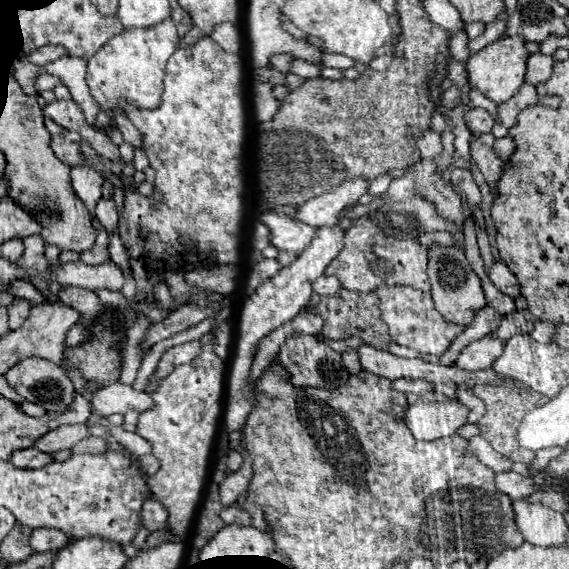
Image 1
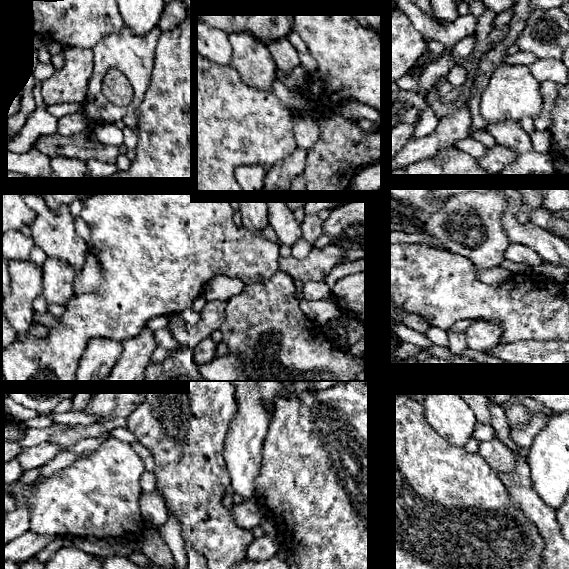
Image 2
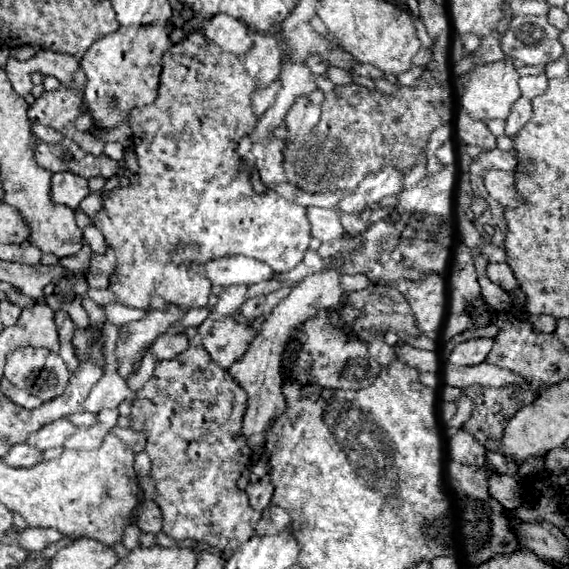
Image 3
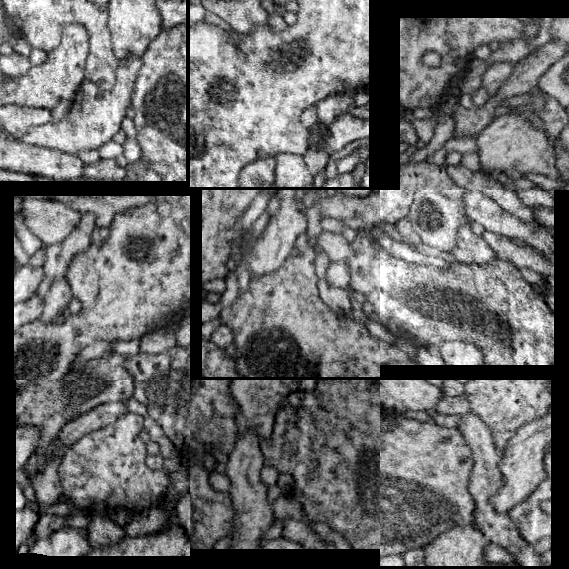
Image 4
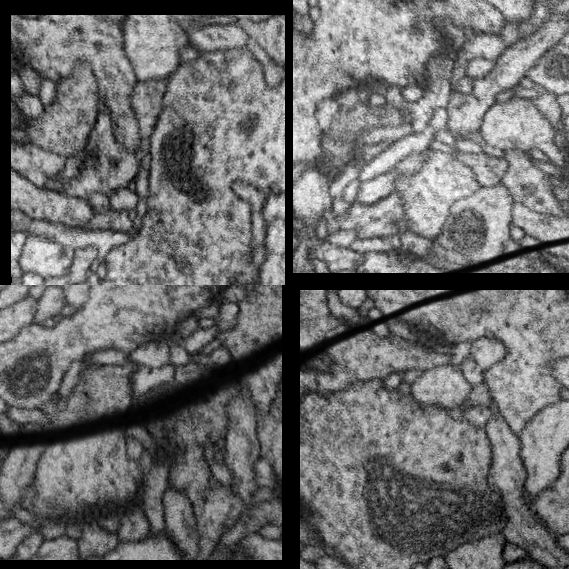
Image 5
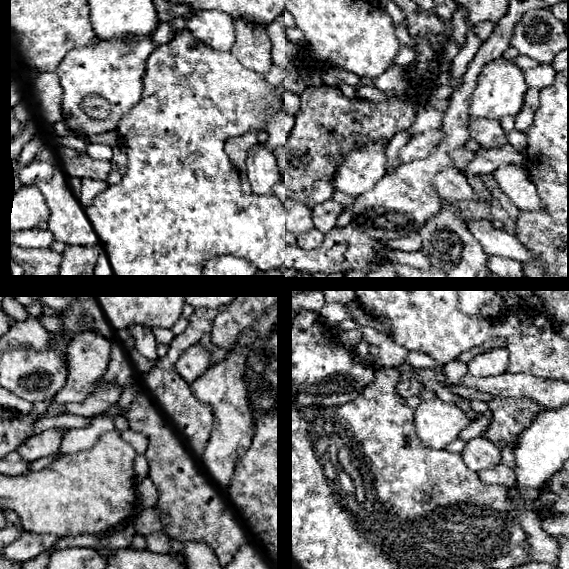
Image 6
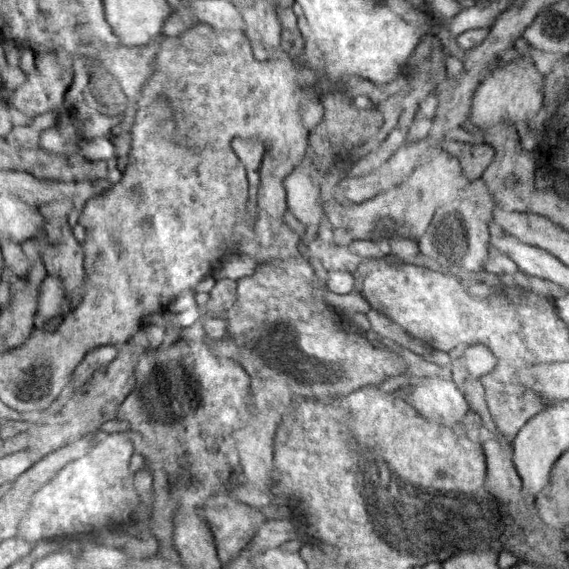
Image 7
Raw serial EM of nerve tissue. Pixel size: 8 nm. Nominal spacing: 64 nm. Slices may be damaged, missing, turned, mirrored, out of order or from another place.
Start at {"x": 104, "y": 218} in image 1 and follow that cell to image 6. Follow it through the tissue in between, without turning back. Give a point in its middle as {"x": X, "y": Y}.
{"x": 91, "y": 187}

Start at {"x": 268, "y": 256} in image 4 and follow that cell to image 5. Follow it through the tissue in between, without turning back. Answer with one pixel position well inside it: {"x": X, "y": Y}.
{"x": 279, "y": 273}

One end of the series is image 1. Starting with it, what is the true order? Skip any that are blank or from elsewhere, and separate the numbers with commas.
1, 3, 6, 2, 7, 5, 4

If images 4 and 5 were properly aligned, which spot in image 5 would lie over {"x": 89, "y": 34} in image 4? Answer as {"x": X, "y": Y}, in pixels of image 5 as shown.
{"x": 100, "y": 61}

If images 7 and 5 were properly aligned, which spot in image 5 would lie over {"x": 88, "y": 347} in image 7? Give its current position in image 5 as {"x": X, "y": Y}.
{"x": 86, "y": 346}

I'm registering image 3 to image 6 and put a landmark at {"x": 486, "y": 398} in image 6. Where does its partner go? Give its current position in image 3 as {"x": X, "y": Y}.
{"x": 466, "y": 390}

